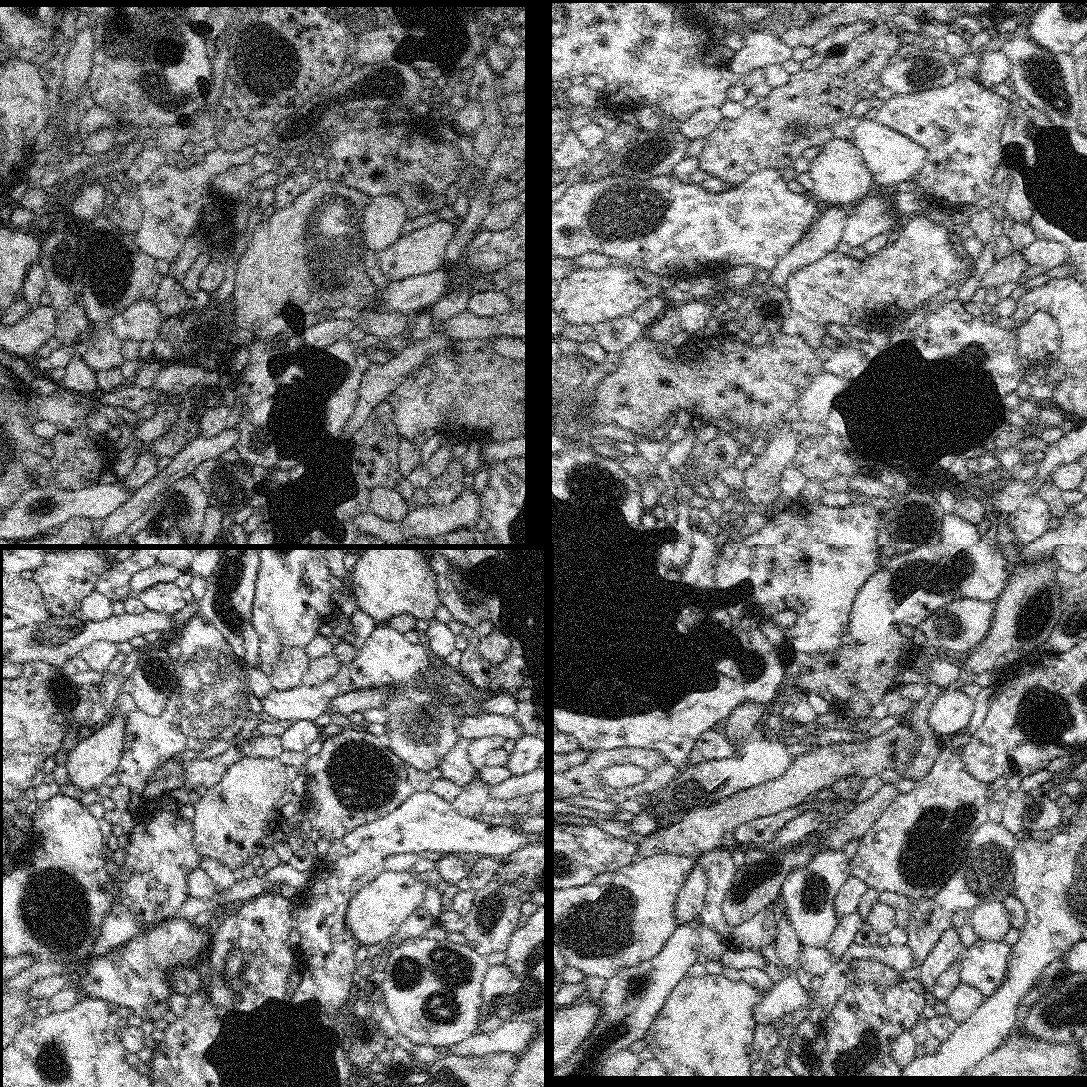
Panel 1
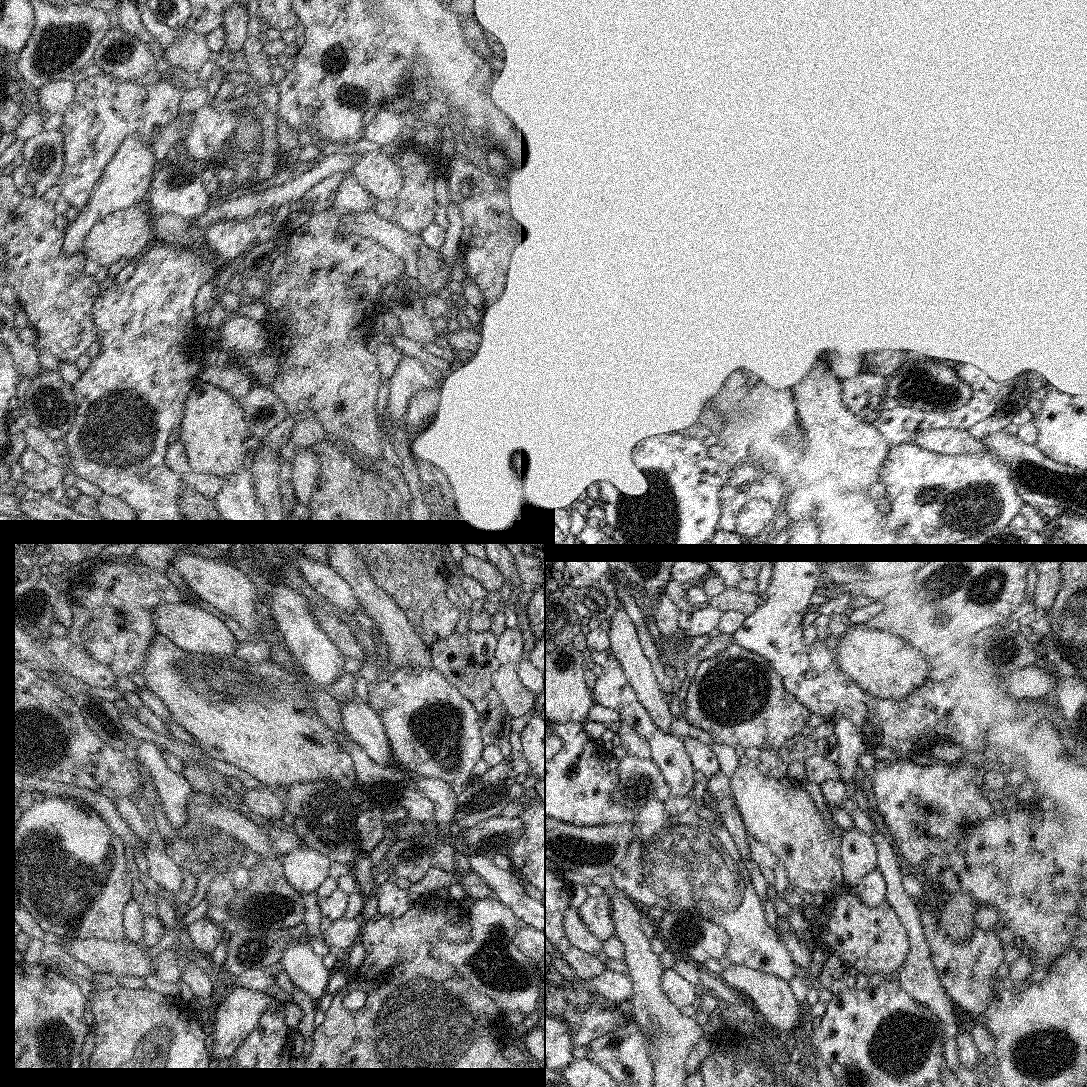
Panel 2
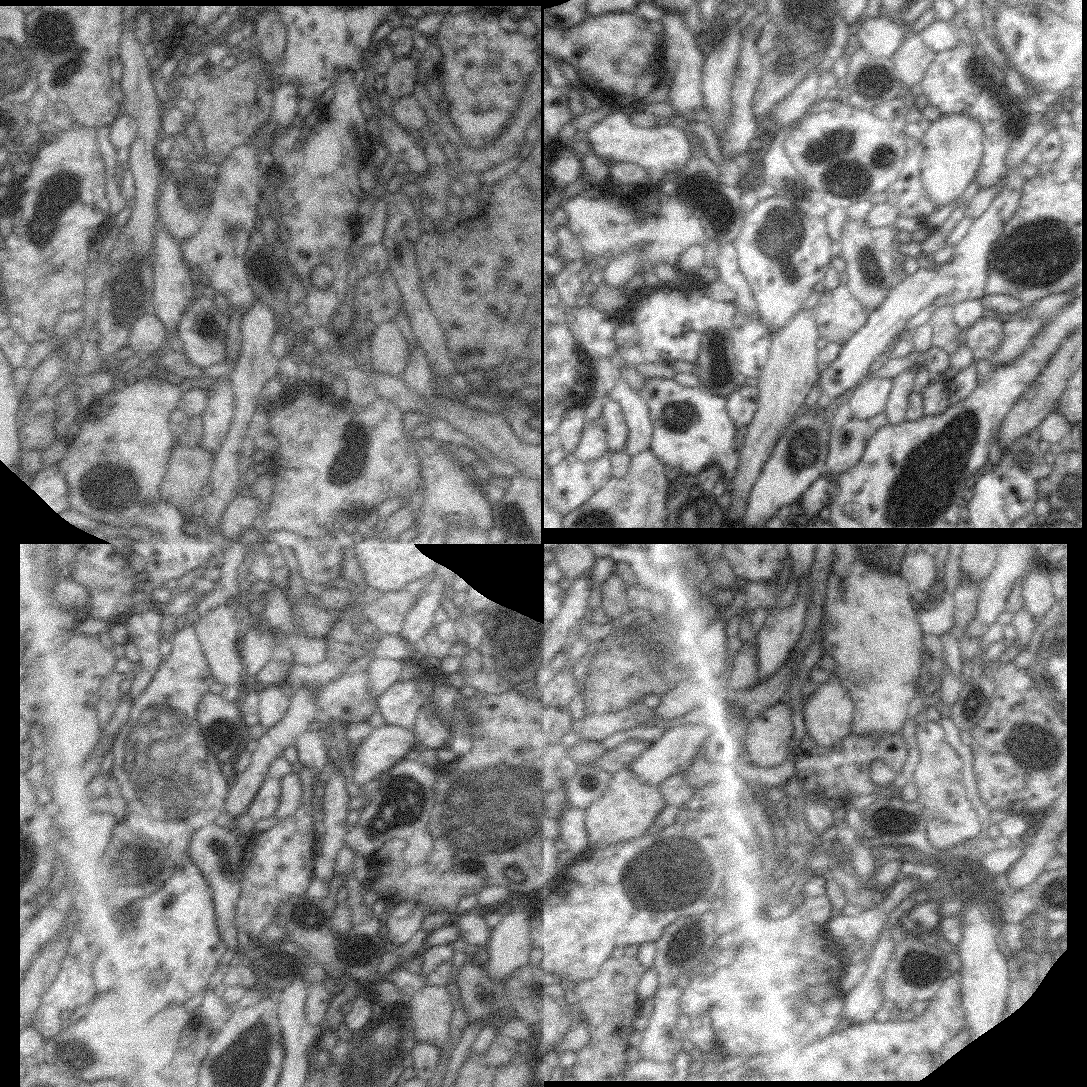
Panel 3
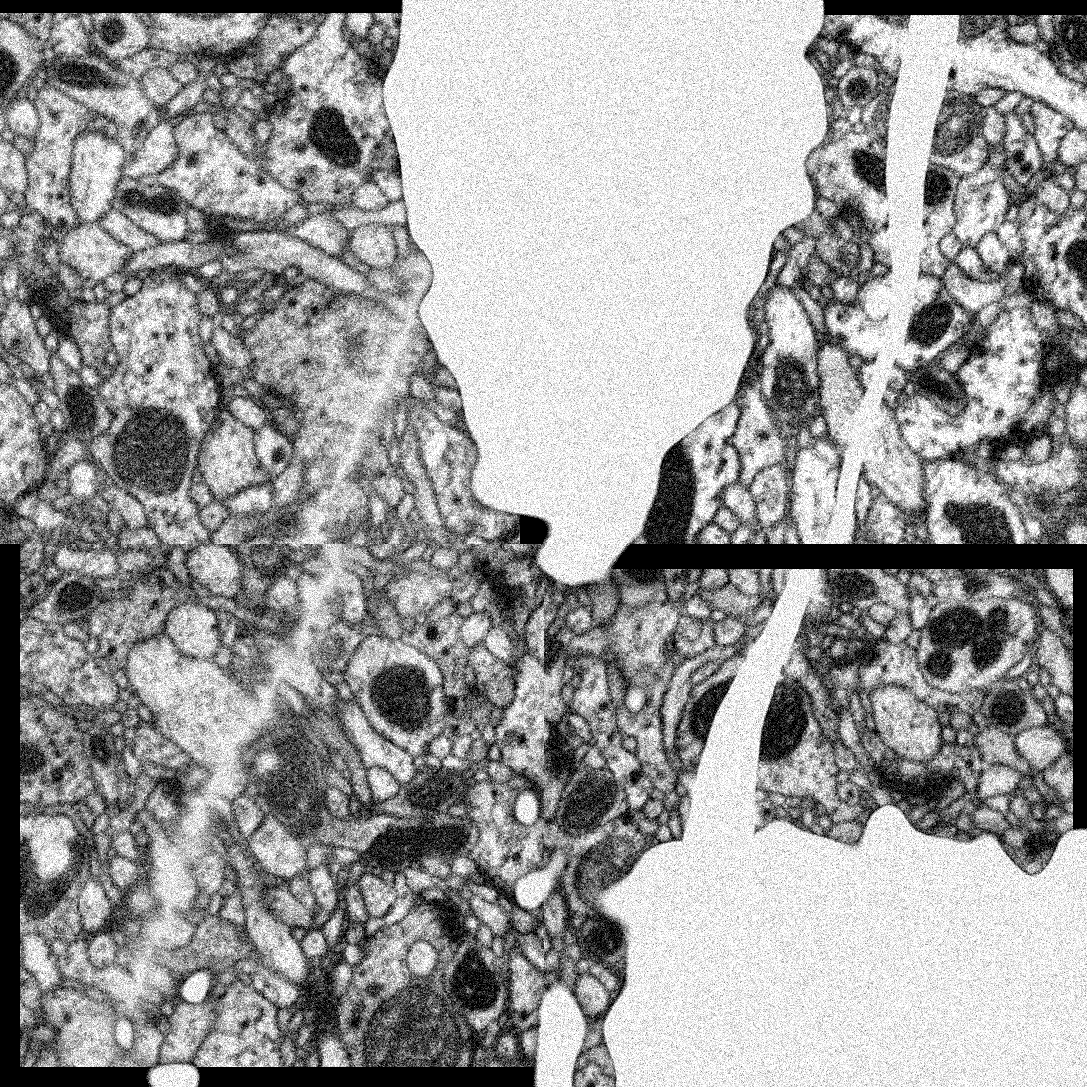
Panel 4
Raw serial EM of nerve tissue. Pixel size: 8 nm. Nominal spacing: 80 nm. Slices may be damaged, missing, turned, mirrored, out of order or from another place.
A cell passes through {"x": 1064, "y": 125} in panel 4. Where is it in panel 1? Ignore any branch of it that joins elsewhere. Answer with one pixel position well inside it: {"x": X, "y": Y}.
{"x": 986, "y": 964}

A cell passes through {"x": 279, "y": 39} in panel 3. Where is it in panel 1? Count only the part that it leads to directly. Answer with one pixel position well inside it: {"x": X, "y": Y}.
{"x": 740, "y": 723}

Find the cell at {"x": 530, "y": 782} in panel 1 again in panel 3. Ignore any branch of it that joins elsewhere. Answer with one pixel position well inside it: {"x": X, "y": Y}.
{"x": 895, "y": 408}

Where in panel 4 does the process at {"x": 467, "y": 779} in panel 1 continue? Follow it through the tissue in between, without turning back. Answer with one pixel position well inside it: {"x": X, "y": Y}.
{"x": 694, "y": 636}

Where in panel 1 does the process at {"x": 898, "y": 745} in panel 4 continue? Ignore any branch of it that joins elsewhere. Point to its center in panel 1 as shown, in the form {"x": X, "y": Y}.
{"x": 376, "y": 911}

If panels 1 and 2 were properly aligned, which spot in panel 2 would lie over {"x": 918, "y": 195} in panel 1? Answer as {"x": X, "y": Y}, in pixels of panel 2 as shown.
{"x": 165, "y": 153}

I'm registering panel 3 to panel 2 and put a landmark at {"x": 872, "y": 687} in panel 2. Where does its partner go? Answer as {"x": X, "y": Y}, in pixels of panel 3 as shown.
{"x": 975, "y": 155}

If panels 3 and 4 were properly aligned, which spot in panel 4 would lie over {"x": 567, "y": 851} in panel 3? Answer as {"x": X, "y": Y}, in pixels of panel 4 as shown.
{"x": 232, "y": 393}

